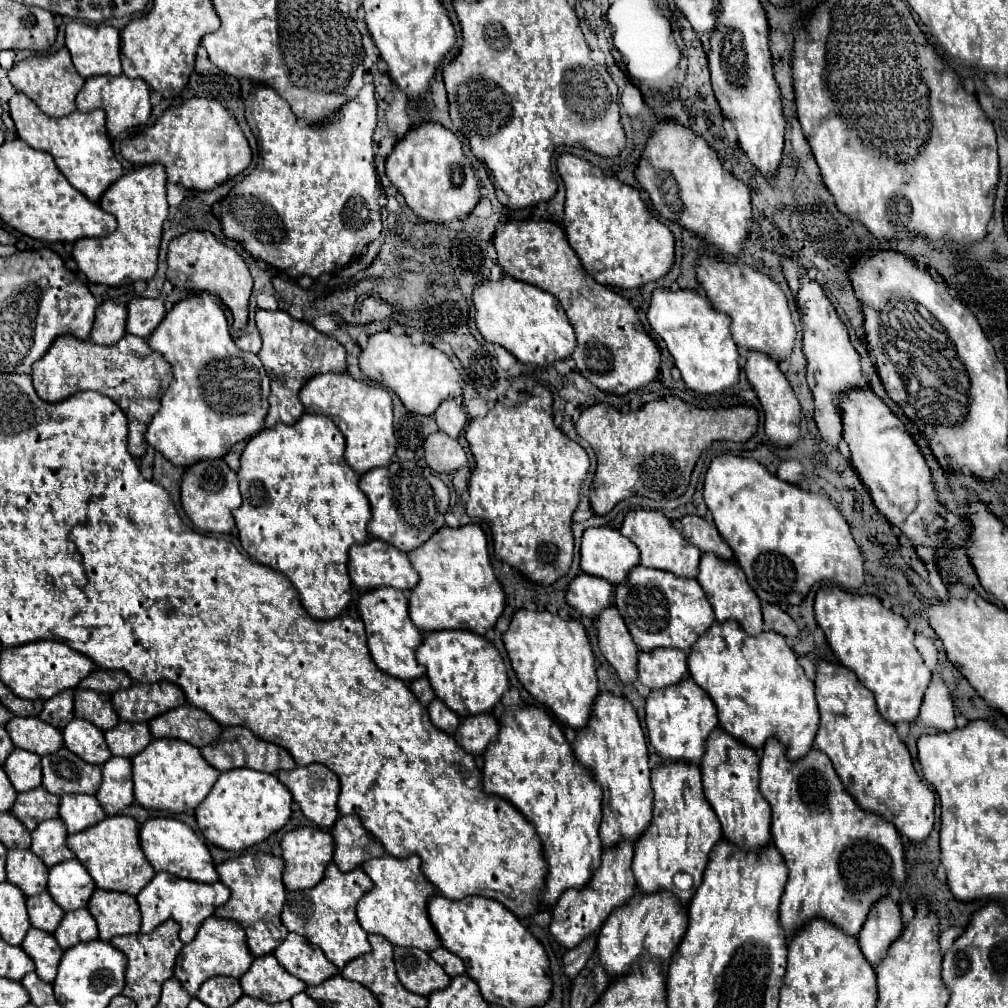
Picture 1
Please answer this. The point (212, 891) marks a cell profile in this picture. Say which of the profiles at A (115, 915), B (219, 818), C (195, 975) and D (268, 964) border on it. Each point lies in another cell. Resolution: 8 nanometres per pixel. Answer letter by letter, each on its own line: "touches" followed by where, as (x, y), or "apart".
A: touches (139, 913)
B: apart
C: touches (199, 927)
D: apart

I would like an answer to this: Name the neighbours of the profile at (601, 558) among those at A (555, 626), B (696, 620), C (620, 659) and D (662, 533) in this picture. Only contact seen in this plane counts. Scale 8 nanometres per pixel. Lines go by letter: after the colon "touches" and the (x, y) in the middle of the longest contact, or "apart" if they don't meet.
A: apart
B: touches (627, 576)
C: apart
D: touches (633, 543)

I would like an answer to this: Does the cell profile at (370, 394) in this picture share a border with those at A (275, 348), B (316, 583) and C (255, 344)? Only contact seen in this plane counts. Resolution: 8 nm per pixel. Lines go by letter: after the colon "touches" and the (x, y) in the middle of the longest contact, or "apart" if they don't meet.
A: touches (310, 379)
B: touches (343, 437)
C: apart

